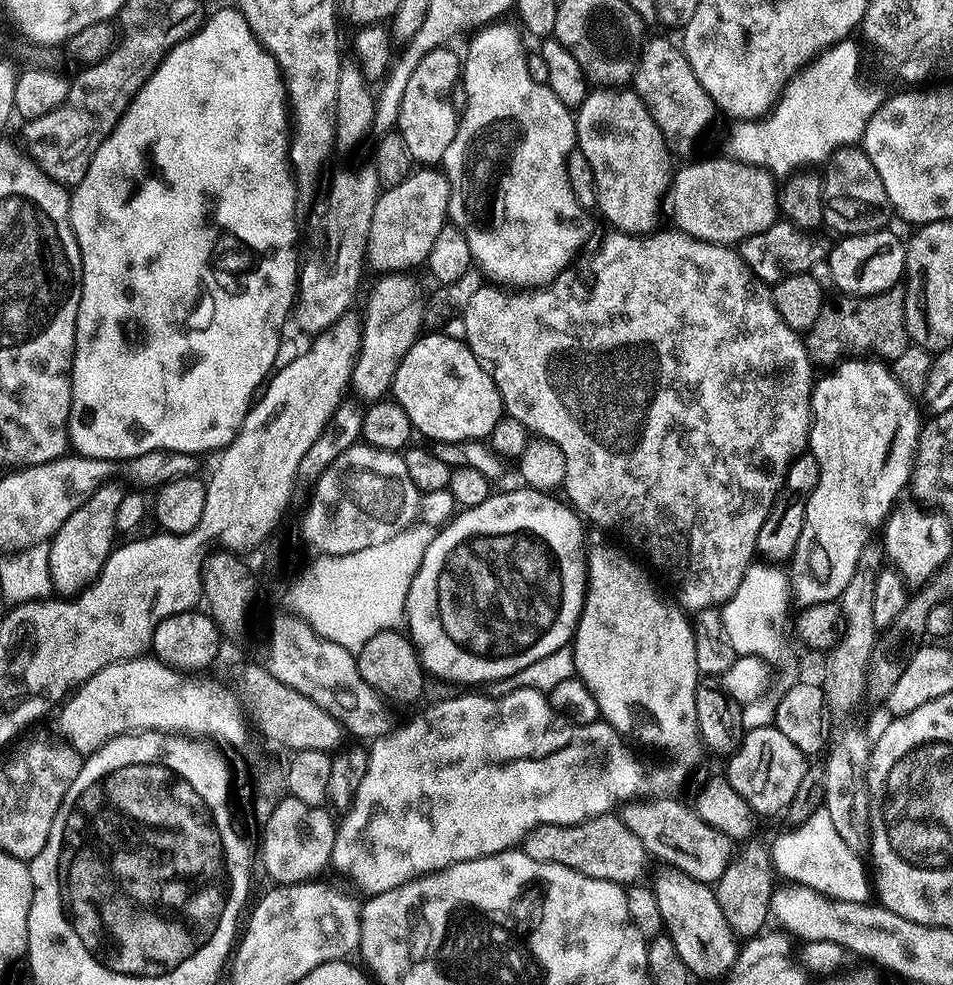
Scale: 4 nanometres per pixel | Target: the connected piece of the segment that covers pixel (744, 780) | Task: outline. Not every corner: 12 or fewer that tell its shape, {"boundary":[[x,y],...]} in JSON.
{"boundary":[[774,726],[749,727],[727,757],[730,786],[757,817],[787,813],[802,750]]}

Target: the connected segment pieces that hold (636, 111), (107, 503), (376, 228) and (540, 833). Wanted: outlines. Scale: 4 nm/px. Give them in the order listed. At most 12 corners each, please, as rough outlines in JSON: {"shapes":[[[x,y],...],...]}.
{"shapes":[[[635,90],[589,91],[576,148],[617,232],[657,231],[674,156]],[[116,482],[90,494],[49,543],[52,592],[78,596],[118,540]],[[420,166],[381,191],[366,264],[404,274],[449,223],[450,182]],[[619,815],[529,830],[522,851],[621,886],[650,857]]]}

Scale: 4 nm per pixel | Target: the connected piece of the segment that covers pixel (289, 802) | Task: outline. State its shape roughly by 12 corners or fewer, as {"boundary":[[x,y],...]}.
{"boundary":[[290,795],[262,825],[273,885],[307,884],[331,865],[327,807]]}

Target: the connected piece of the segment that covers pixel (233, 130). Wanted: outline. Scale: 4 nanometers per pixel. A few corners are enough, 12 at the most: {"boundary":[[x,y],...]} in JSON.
{"boundary":[[239,7],[70,192],[68,439],[215,453],[277,367],[298,189]]}

